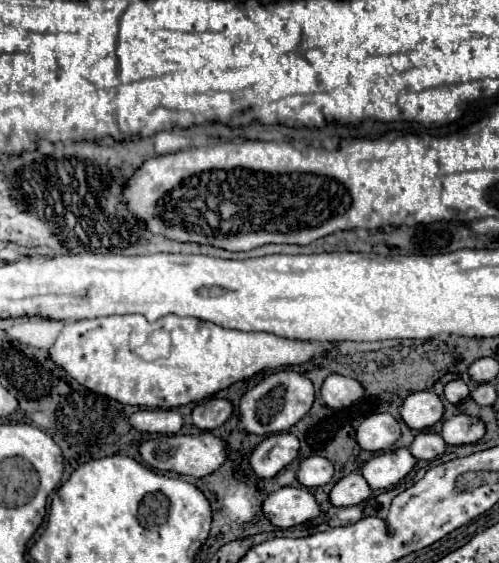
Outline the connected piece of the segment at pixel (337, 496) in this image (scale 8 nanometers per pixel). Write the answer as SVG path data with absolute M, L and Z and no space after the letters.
M359 472L343 476L329 492L329 502L333 506L353 506L369 498L369 486Z

